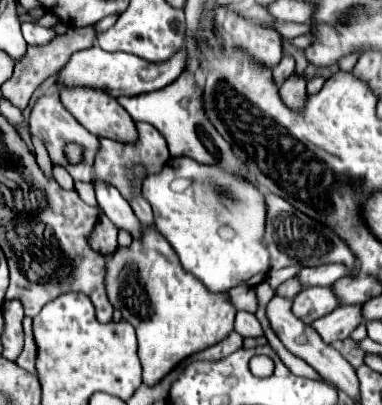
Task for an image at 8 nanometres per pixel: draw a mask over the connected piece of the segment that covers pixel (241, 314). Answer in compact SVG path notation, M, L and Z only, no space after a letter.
M238 311L236 313L236 327L234 329L242 337L262 337L264 335L264 329L260 327L256 315L248 313L248 311Z

